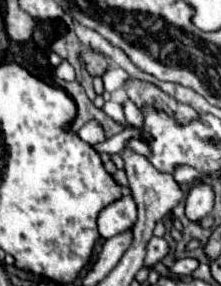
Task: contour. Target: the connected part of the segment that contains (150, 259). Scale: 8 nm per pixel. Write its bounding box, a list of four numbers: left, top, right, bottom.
[144,237,170,267]

